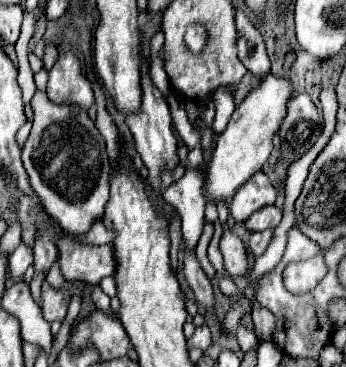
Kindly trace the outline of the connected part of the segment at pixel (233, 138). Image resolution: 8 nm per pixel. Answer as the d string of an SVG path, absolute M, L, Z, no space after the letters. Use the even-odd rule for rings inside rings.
M269 74L251 94L235 108L227 128L217 136L215 150L211 154L211 160L207 164L207 176L205 176L205 196L209 202L227 200L235 194L235 190L247 182L271 154L273 148L273 134L279 130L283 116L287 112L287 102L293 96L293 86Z

